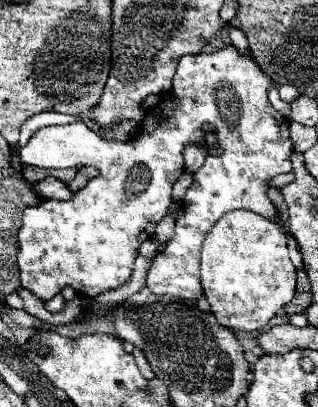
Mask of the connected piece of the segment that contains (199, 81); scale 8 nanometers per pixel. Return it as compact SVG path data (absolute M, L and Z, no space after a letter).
M226 45L216 49L214 53L184 55L178 61L172 93L160 97L160 103L145 114L140 131L132 141L126 143L104 141L94 131L90 131L86 123L76 121L78 117L72 115L44 111L30 117L30 121L26 121L26 125L22 125L20 129L20 143L18 143L22 147L20 161L24 165L54 167L54 169L66 169L74 165L94 165L100 171L100 175L92 179L84 189L74 193L70 201L42 201L36 207L24 209L22 225L18 229L20 283L26 285L26 289L30 289L38 299L42 301L48 299L44 303L48 311L62 311L66 299L60 295L60 291L66 285L74 287L78 295L96 297L98 293L118 289L126 281L130 281L138 247L142 241L153 236L156 223L168 211L172 185L184 173L184 147L190 143L198 145L200 141L204 141L206 131L210 129L216 135L216 145L222 149L222 155L206 157L206 163L194 173L194 185L190 185L190 189L186 191L184 209L182 209L184 217L190 221L182 221L182 219L176 221L174 237L166 243L164 251L158 253L154 265L148 271L148 289L152 293L170 295L184 301L200 299L202 297L200 269L198 269L200 247L206 233L214 227L214 223L222 215L234 209L248 209L278 223L278 227L284 227L276 211L276 205L270 203L270 197L266 193L272 177L276 177L278 173L292 171L292 161L290 161L292 143L288 133L288 119L282 117L268 101L268 89L272 85L274 81L258 67L252 55L242 55L234 45Z

